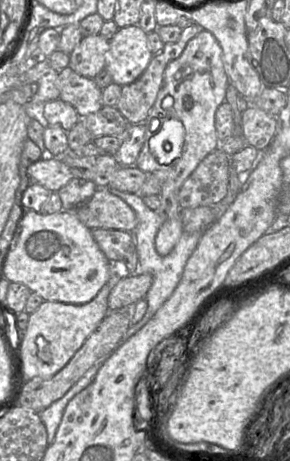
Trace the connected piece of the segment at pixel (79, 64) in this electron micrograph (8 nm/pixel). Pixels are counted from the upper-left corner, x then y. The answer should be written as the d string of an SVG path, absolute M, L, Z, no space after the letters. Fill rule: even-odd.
M101 34L83 36L70 53L69 67L78 74L95 78L106 66L109 40Z

